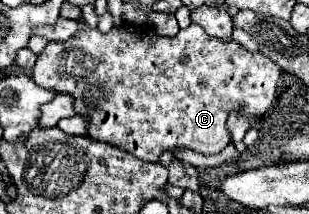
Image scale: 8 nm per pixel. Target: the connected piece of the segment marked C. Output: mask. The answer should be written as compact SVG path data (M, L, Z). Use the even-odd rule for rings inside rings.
M85 22L81 30L65 42L49 42L37 56L33 80L41 86L55 88L75 96L77 114L89 116L89 136L109 142L143 162L157 162L165 150L189 148L199 154L219 154L229 144L225 122L231 112L245 118L263 116L277 92L277 80L283 70L263 54L253 54L237 42L221 42L205 34L197 24L179 30L177 36L159 36L149 24L117 26L107 34L89 28Z

